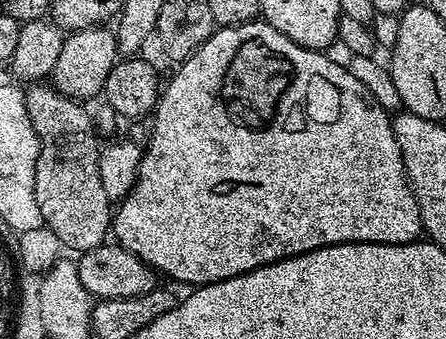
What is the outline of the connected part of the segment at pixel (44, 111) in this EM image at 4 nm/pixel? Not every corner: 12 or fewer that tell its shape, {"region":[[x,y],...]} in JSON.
{"region":[[52,84],[24,92],[41,141],[44,228],[106,244],[111,202],[94,118]]}

